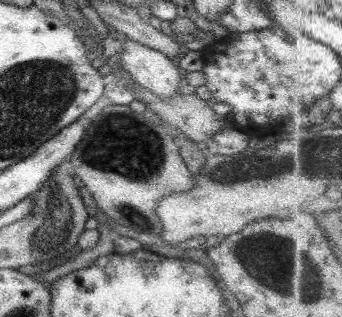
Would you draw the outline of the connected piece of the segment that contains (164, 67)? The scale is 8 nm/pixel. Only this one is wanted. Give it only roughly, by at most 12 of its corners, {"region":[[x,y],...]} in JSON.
{"region":[[128,38],[118,66],[159,98],[180,94],[175,60]]}

